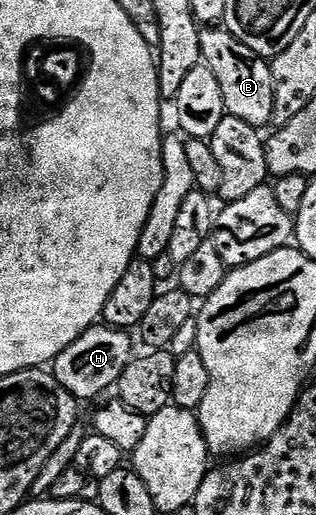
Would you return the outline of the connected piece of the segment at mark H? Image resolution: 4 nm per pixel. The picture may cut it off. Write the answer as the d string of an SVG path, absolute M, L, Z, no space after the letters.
M105 326L89 328L52 361L54 377L60 382L60 386L64 386L64 390L71 392L79 402L94 400L109 388L111 391L135 355L136 351L130 336L129 331L120 328Z

